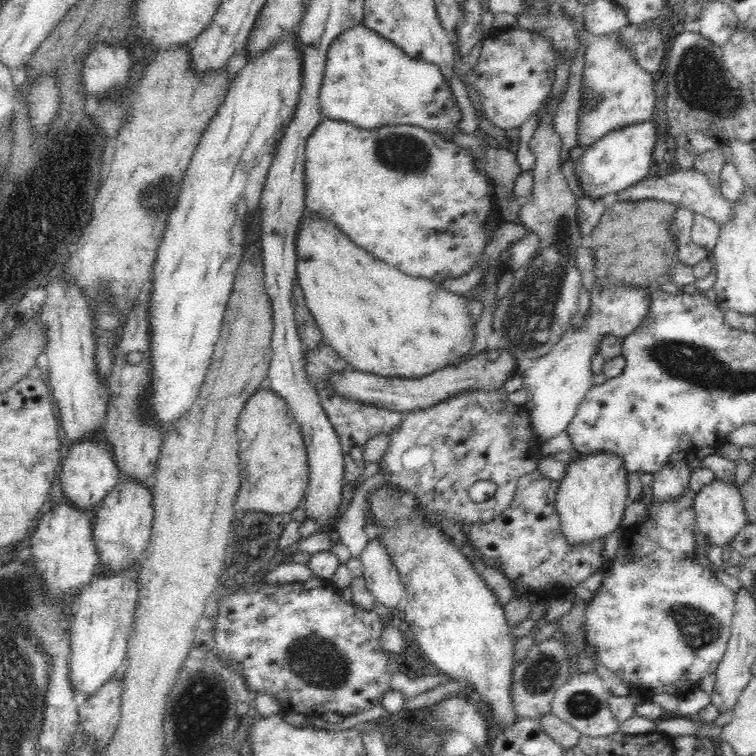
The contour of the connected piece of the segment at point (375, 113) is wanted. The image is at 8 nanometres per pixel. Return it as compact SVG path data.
M363 24L348 28L332 40L318 98L324 118L350 122L358 128L412 125L436 133L459 134L456 126L462 114L440 69L432 63L410 59L396 45Z

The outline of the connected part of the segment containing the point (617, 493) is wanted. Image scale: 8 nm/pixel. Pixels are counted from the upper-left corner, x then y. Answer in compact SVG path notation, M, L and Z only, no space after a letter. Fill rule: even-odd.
M594 453L580 456L565 468L564 478L560 480L557 490L555 507L559 514L562 535L568 544L587 545L594 541L604 541L606 536L621 528L625 508L630 502L628 499L627 470L616 455L610 453Z

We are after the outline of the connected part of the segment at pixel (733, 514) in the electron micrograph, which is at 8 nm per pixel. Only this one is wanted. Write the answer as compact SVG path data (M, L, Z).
M716 480L710 486L702 488L696 493L693 509L697 529L705 536L706 548L710 545L715 547L730 545L733 538L747 525L742 495L733 484Z

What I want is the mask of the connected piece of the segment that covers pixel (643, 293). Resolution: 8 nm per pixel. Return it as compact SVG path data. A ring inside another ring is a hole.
M596 282L591 290L589 317L583 320L580 332L573 332L574 328L570 327L552 352L522 366L522 389L527 396L524 406L530 417L530 427L540 442L566 430L582 397L593 385L594 370L590 366L590 360L592 354L599 350L599 340L603 335L614 335L616 339L624 339L635 330L650 306L652 291L648 290L649 287L600 289L599 283Z

